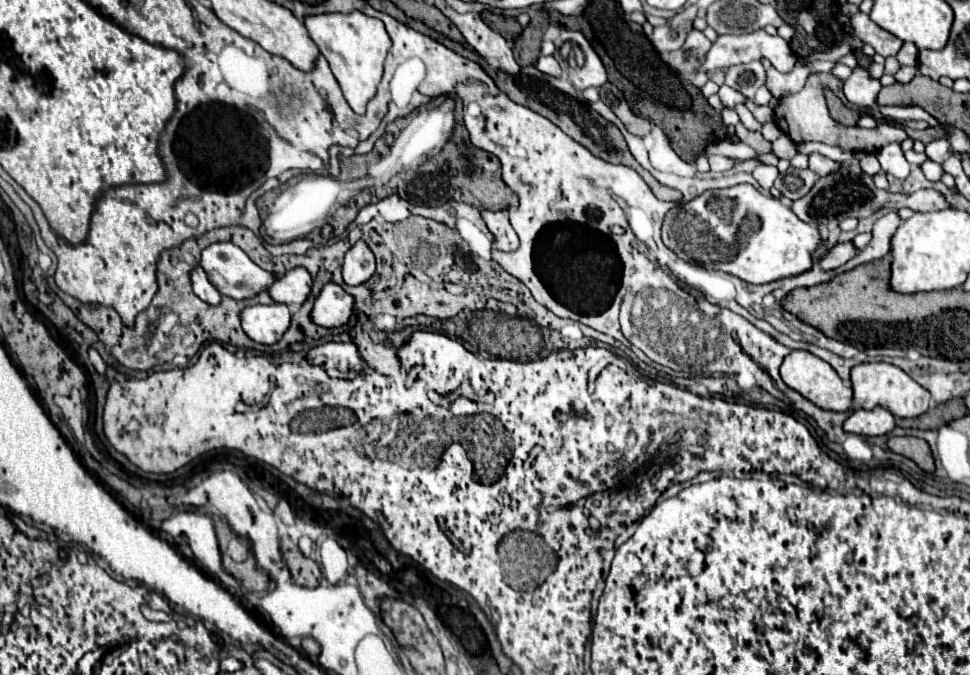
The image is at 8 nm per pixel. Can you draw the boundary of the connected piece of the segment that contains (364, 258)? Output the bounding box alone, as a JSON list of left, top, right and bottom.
[343,241,375,285]

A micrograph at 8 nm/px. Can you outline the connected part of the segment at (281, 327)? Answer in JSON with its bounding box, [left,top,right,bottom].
[241,303,291,345]

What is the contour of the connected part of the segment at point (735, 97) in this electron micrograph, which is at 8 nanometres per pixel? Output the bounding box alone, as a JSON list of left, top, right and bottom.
[719,85,745,107]

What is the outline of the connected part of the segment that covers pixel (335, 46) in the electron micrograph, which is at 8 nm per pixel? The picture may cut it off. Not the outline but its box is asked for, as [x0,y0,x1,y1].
[303,11,391,115]

